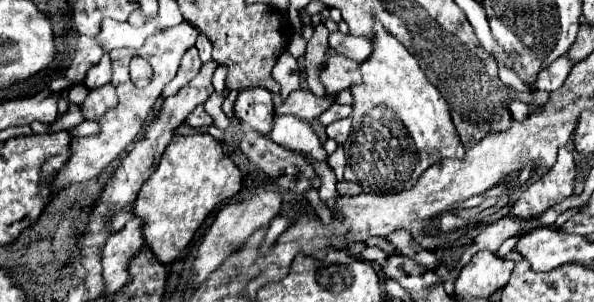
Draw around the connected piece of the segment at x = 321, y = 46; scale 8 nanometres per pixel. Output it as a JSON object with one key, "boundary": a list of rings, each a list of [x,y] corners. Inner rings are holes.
{"boundary":[[[319,24],[313,32],[313,38],[307,42],[307,52],[305,52],[305,64],[307,64],[307,86],[309,90],[315,94],[315,96],[323,96],[325,90],[323,90],[323,84],[319,82],[319,68],[323,64],[323,58],[325,58],[325,52],[329,48],[327,44],[327,36],[329,36],[329,30]]]}

